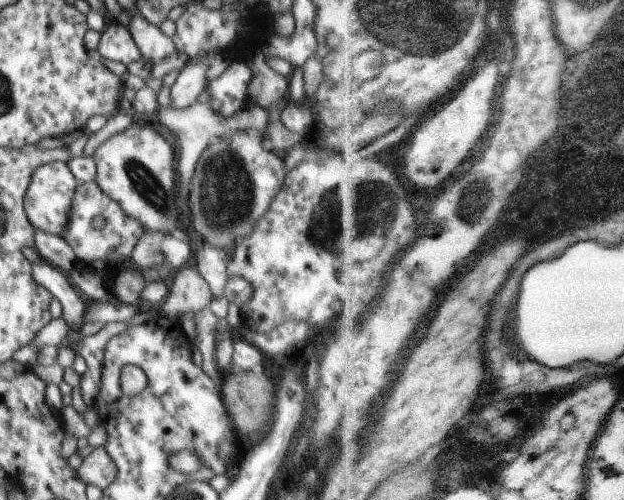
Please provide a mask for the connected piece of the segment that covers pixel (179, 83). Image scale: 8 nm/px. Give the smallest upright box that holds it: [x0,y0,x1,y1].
[171,56,213,109]

